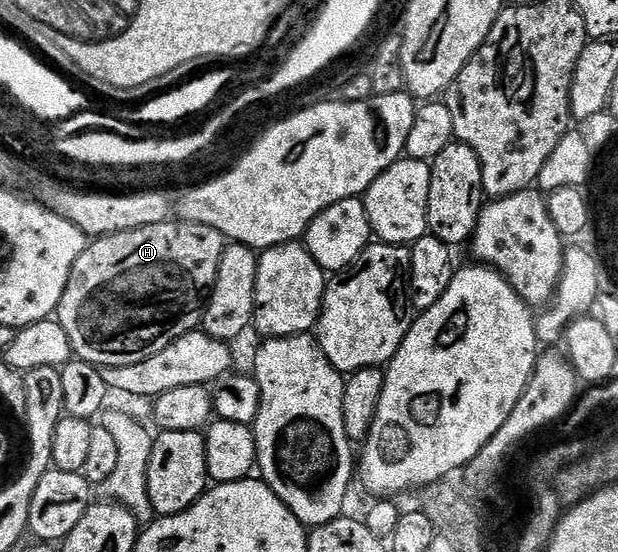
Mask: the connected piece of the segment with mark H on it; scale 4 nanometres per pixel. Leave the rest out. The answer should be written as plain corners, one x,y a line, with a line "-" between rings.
167,221
144,225
116,235
104,235
87,242
84,253
76,261
56,312
73,354
93,367
120,367
148,361
148,357
168,349
172,341
190,331
199,330
208,292
213,288
220,259
228,246
222,234
208,225
185,221

